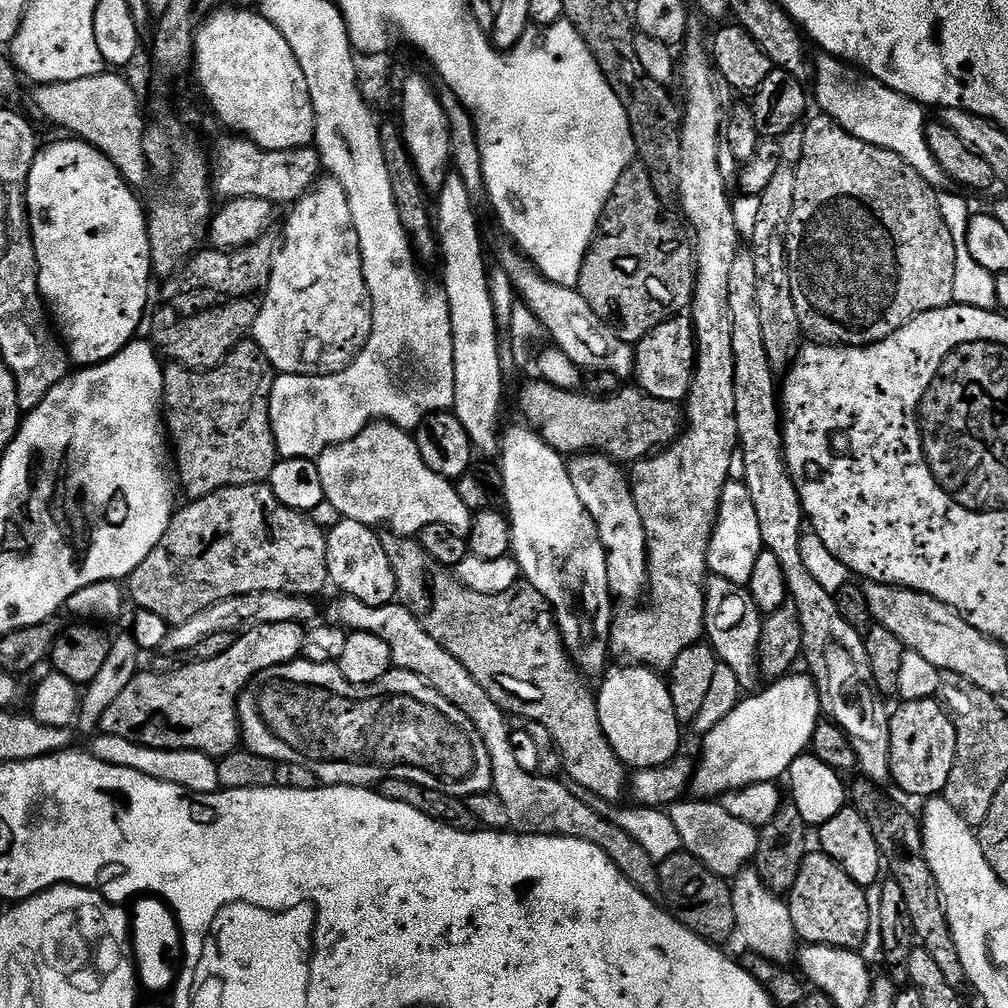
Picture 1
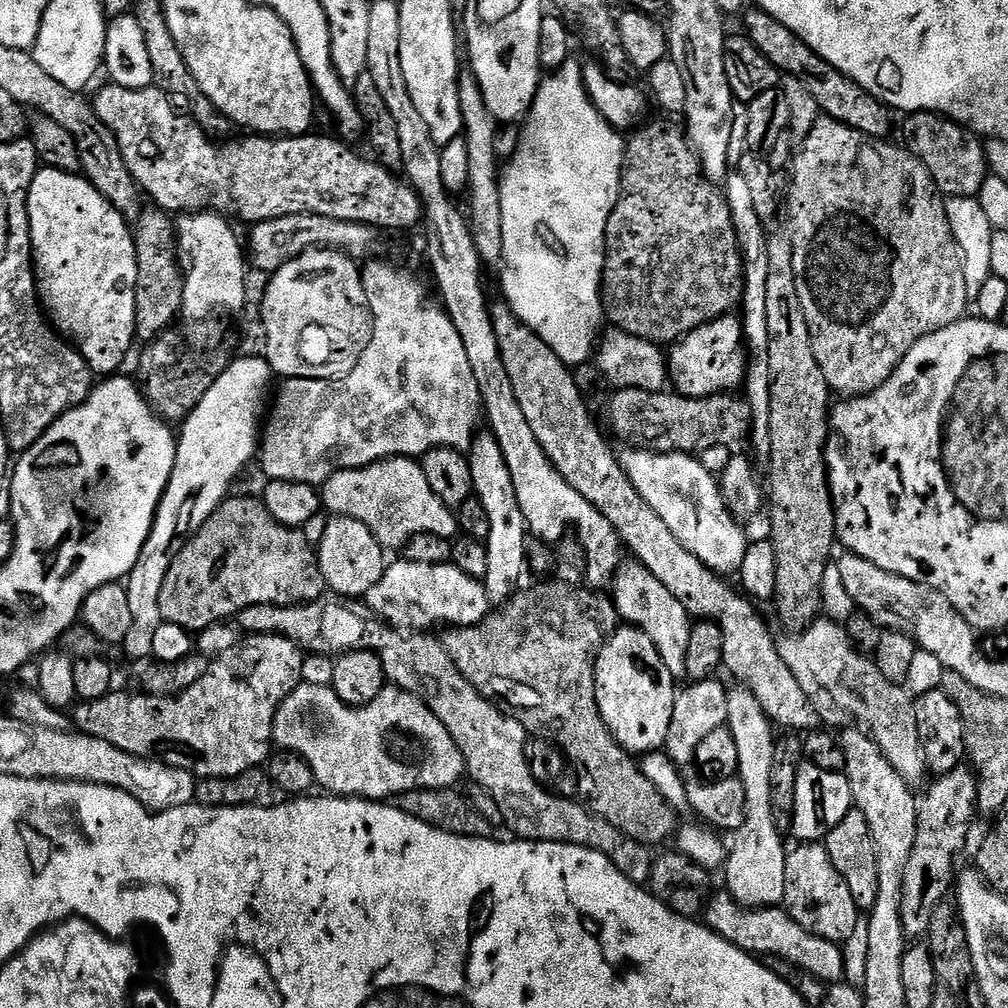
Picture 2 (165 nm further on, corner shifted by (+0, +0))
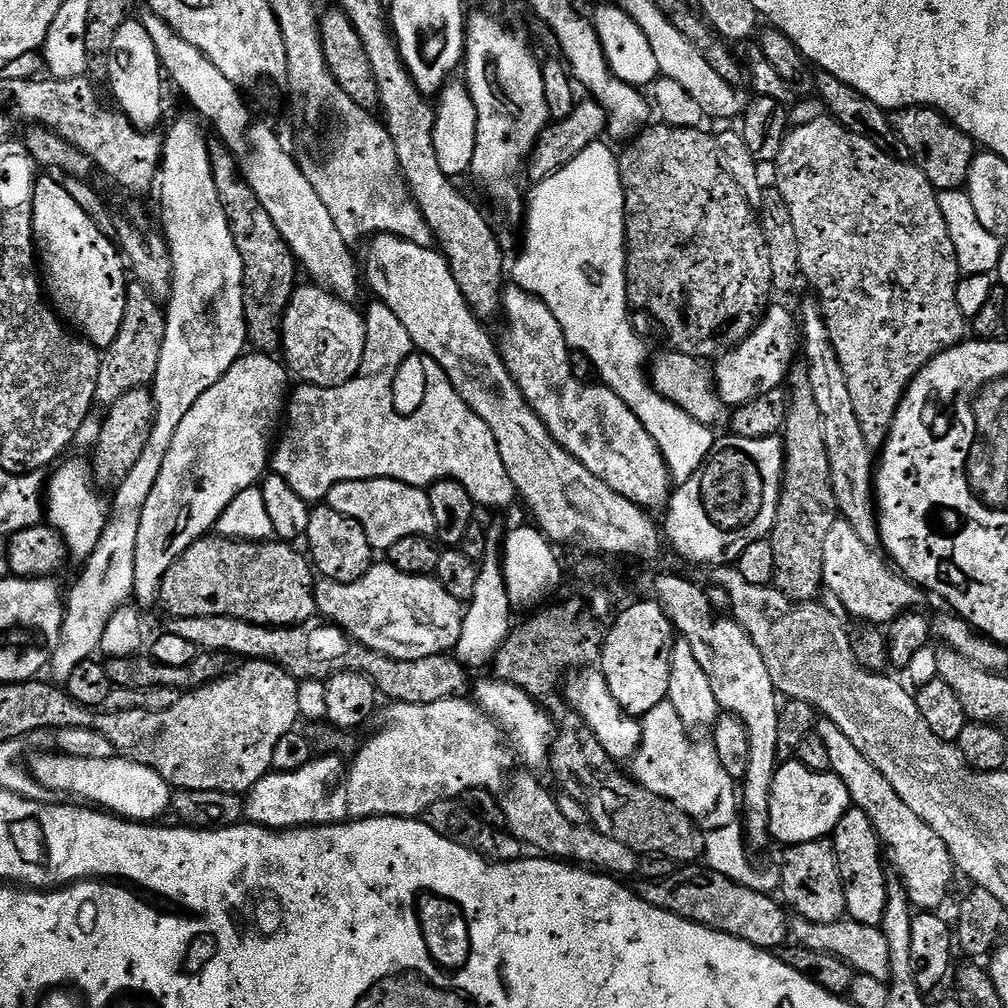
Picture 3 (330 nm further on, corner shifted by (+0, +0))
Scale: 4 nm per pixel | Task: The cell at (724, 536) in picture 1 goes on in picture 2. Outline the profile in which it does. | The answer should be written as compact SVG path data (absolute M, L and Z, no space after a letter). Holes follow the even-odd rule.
M628 446L619 453L620 465L624 472L634 482L634 490L646 498L650 510L670 526L670 534L686 546L686 550L693 552L706 567L711 568L717 574L739 573L742 566L742 558L746 558L746 550L750 543L750 536L744 533L745 525L736 517L728 513L728 507L724 505L724 499L720 493L717 477L704 469L703 464L695 455L683 452L645 452L635 446Z

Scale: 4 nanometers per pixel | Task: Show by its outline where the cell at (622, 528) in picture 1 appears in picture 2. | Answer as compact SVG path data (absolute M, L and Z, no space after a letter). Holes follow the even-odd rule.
M639 562L625 563L617 571L616 579L610 585L610 595L613 604L616 606L617 617L625 625L640 628L654 642L662 662L666 662L666 670L677 678L684 676L686 670L686 645L690 640L690 630L693 621L690 619L688 611L666 590L650 570L646 570Z

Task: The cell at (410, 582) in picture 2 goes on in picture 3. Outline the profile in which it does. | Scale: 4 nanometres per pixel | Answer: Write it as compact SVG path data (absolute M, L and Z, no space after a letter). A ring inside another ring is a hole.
M387 562L373 563L365 576L349 584L321 579L314 591L319 615L324 615L328 619L325 621L341 628L355 643L357 640L362 647L377 652L380 658L407 662L427 656L443 656L455 649L462 634L465 609L461 601L446 594L444 587L432 576L411 576Z

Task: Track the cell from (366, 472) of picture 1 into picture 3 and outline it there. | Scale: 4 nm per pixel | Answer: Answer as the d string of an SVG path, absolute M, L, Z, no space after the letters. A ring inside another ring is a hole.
M390 478L338 482L328 491L326 504L327 507L338 510L338 514L354 518L354 522L358 522L358 526L366 530L366 538L376 550L387 550L390 546L394 546L394 542L402 542L402 538L411 536L432 538L436 534L434 510L430 510L427 491L410 486L406 482Z

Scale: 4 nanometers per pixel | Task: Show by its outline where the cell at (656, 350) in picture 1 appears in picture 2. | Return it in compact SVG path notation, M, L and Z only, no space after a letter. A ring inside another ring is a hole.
M725 314L717 320L703 324L689 336L671 345L666 359L671 387L682 396L719 396L739 389L744 383L749 361L741 317L736 314Z

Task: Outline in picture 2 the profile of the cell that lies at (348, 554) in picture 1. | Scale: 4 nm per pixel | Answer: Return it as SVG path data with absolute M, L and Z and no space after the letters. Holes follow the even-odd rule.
M333 515L326 526L326 532L318 545L320 569L324 575L325 585L340 596L367 597L374 586L378 586L378 578L382 578L386 567L386 549L374 538L374 534L362 522L354 518Z

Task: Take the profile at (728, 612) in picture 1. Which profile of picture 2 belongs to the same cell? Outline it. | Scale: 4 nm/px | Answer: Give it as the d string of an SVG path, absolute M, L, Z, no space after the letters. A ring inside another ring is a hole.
M493 303L490 308L494 334L498 340L498 350L502 354L506 374L510 374L510 386L514 386L518 406L522 406L522 414L526 414L526 422L530 422L530 430L534 430L534 438L538 438L538 446L542 446L546 458L550 458L550 462L560 471L562 478L566 478L566 482L570 482L570 486L574 486L574 490L578 490L578 494L582 494L582 498L586 498L586 502L590 502L590 506L597 508L602 518L606 518L606 522L614 526L621 545L627 551L629 548L636 555L633 557L640 565L650 570L650 574L654 574L654 578L658 578L658 582L662 582L666 590L670 590L670 594L674 594L674 598L682 602L689 617L712 620L720 627L722 654L724 655L723 671L725 673L728 671L736 679L735 683L739 687L745 688L758 700L758 706L762 706L762 710L777 729L784 728L780 730L787 730L792 734L807 734L819 729L822 717L816 705L802 690L802 686L798 686L794 674L790 674L786 662L782 662L774 636L772 640L772 634L764 625L763 618L756 613L757 605L743 591L735 587L732 589L724 581L727 579L723 575L706 567L693 552L686 550L686 546L682 546L682 542L678 542L678 538L674 538L674 534L670 534L670 526L666 526L666 522L662 522L662 518L658 518L658 514L650 510L646 498L642 498L642 494L634 490L634 482L630 482L630 478L625 474L624 467L620 465L619 455L615 451L612 453L612 448L608 445L609 437L607 435L604 437L596 429L596 424L592 421L591 414L588 413L589 401L578 390L569 365L563 364L558 354L554 354L554 350L550 350L550 346L546 346L546 342L542 342L542 338L538 338L534 330L527 328L515 316L511 304L499 303Z

